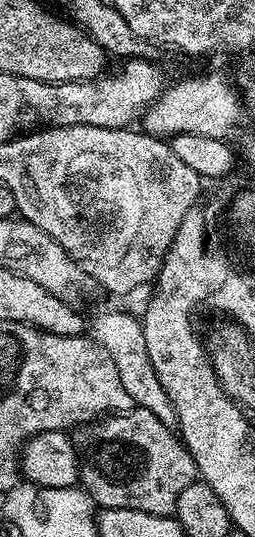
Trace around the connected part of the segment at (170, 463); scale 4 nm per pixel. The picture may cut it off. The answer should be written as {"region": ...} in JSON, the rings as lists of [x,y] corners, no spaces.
{"region":[[[135,406],[129,412],[111,414],[81,425],[73,433],[72,439],[75,449],[80,450],[81,487],[99,509],[123,508],[140,510],[144,514],[174,516],[180,493],[199,479],[192,454],[176,435],[175,429],[164,426],[164,422],[156,418],[156,414],[141,406]]]}

